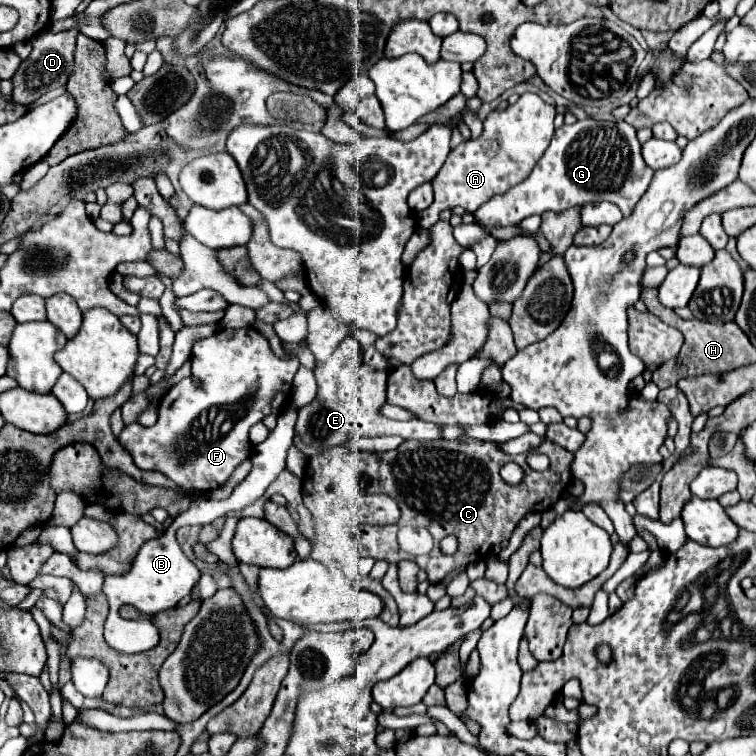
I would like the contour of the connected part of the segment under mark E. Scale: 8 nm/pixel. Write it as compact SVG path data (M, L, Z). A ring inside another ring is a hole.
M349 334L329 360L315 366L317 396L307 406L299 408L299 418L295 424L293 446L299 448L305 458L313 458L331 446L345 444L361 436L401 436L405 440L437 440L441 438L439 426L423 420L399 422L381 414L385 400L387 372L377 372L363 364L361 344Z

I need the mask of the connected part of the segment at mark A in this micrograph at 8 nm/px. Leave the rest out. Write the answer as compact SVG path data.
M535 92L521 94L519 100L505 110L493 110L483 122L483 134L451 150L445 166L431 180L435 200L427 210L417 214L419 226L431 228L439 220L439 212L453 206L475 212L491 196L505 194L511 186L523 182L553 138L555 114L555 106L543 102Z

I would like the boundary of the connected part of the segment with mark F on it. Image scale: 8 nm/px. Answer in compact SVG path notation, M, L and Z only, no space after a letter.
M221 328L211 338L199 340L193 346L191 354L191 378L201 380L201 390L193 386L191 378L183 378L179 384L169 388L169 392L159 402L159 420L145 428L139 422L129 424L119 434L119 442L133 456L133 462L141 470L159 470L171 478L177 486L205 492L215 490L227 482L239 462L251 456L253 444L249 440L249 430L253 424L261 422L263 416L273 412L283 412L285 402L289 404L291 382L299 368L299 360L289 356L287 360L279 358L269 342L253 328Z

